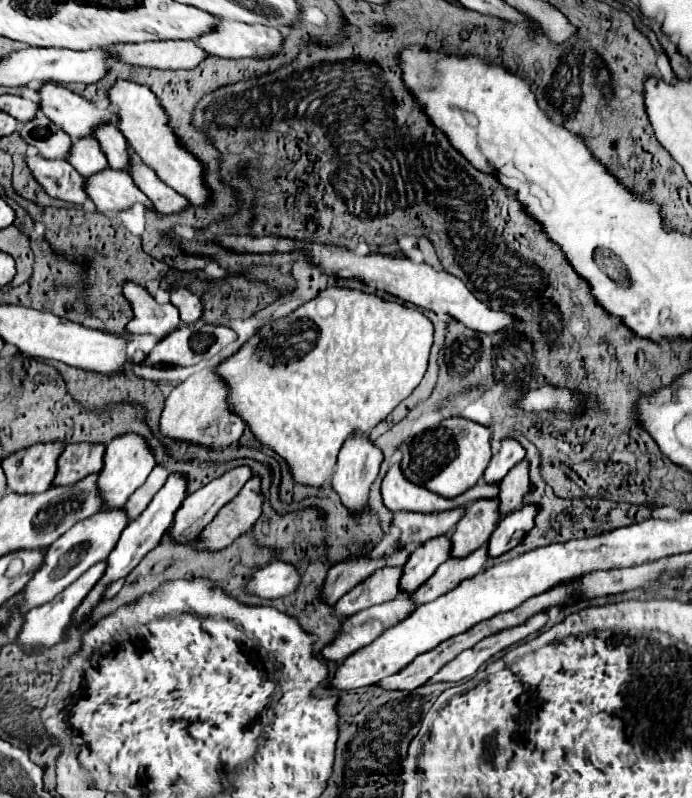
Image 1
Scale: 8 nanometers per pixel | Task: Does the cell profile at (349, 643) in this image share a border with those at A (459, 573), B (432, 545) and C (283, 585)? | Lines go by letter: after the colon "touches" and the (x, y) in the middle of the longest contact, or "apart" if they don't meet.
A: touches (414, 599)
B: touches (407, 589)
C: apart

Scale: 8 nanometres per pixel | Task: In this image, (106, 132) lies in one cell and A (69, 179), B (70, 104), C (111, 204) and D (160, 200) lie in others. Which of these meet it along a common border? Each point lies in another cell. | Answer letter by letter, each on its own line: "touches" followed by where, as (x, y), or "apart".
A: apart
B: touches (101, 126)
C: touches (118, 170)
D: touches (130, 160)

